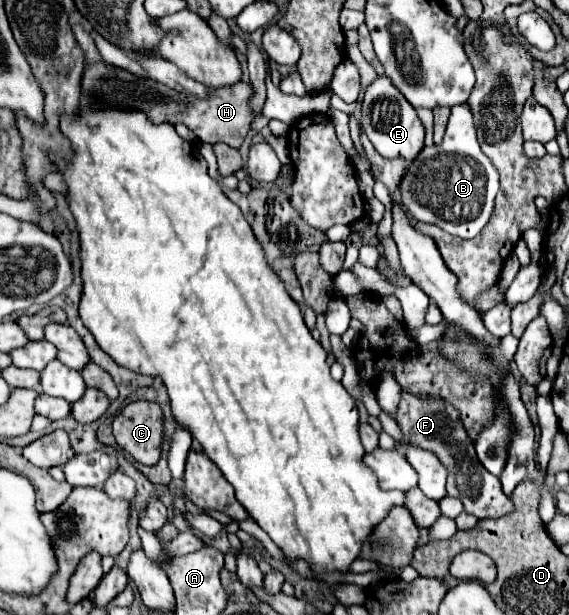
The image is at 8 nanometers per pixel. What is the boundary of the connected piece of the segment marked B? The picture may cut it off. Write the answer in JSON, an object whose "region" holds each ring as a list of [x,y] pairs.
{"region":[[[458,104],[452,108],[444,142],[440,146],[430,146],[430,148],[426,146],[418,154],[418,158],[410,162],[410,168],[406,170],[406,186],[408,186],[406,188],[406,210],[418,222],[436,224],[444,232],[458,236],[458,238],[474,238],[486,226],[494,210],[494,196],[498,192],[498,172],[480,150],[480,142],[474,130],[474,120],[472,120],[468,104]]]}

